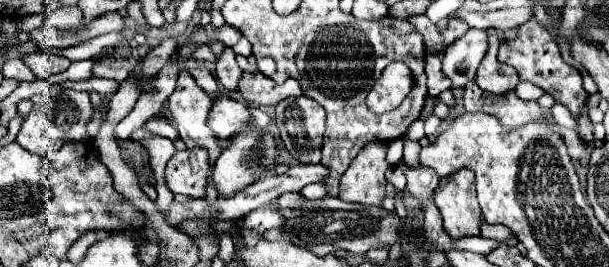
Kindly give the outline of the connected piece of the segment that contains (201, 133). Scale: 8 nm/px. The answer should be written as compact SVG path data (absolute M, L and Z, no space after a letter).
M179 70L177 86L175 86L173 94L169 96L169 112L171 112L171 116L173 116L175 124L177 124L179 136L185 140L185 144L187 146L203 146L203 148L207 148L209 150L209 162L213 164L213 160L221 152L221 146L217 144L217 136L213 136L213 132L209 132L209 128L205 124L209 108L211 108L211 94L207 94L197 84L197 80L193 78L193 74L189 70Z

